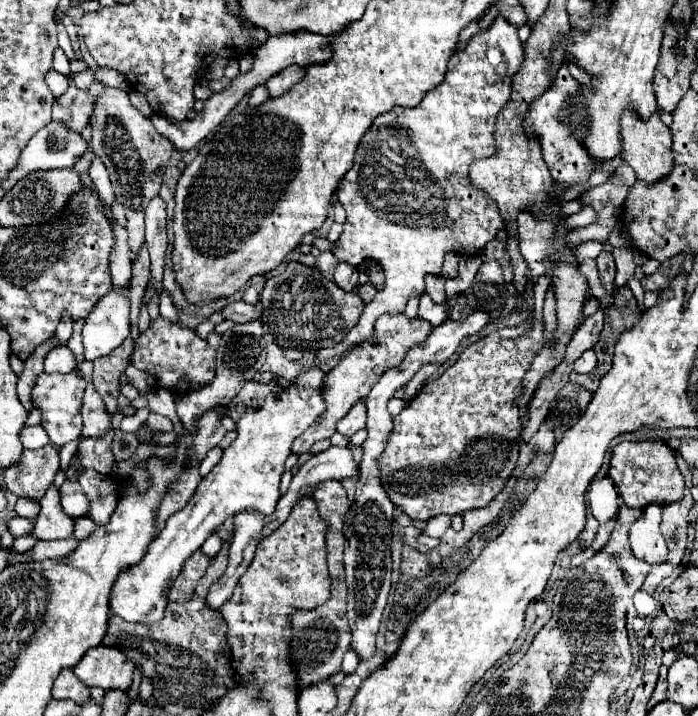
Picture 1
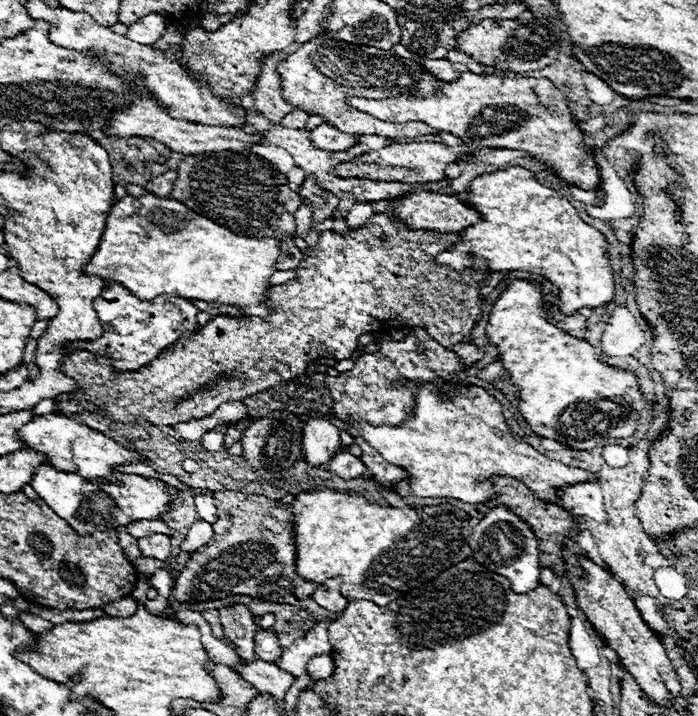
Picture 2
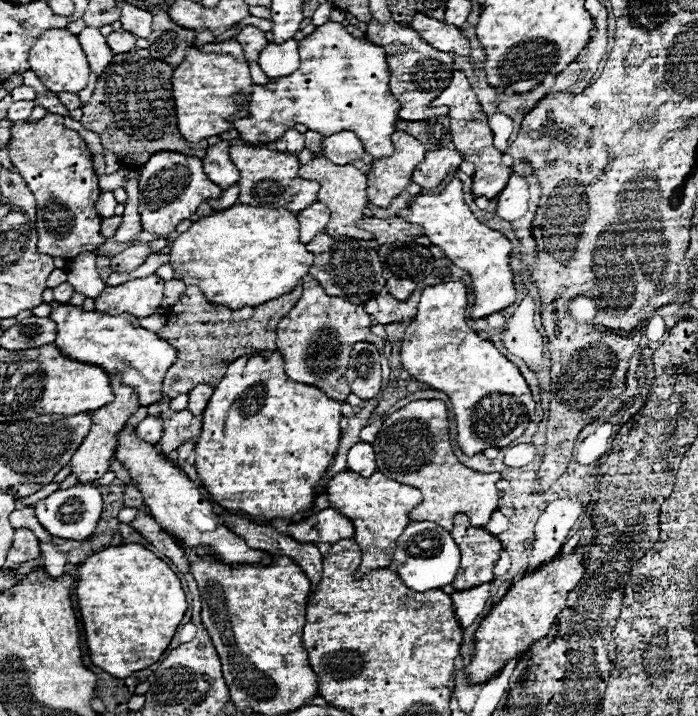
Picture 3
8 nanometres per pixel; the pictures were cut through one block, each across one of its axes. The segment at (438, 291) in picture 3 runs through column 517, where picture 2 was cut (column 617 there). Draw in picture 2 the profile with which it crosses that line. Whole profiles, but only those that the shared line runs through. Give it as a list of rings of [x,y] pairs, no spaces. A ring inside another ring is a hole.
[[[514,280],[496,300],[486,326],[486,336],[498,346],[500,360],[504,362],[514,386],[520,392],[520,412],[528,426],[542,438],[554,438],[576,450],[592,450],[602,446],[608,438],[630,438],[638,428],[640,412],[646,408],[640,392],[638,376],[630,370],[602,364],[596,358],[594,346],[582,338],[556,328],[546,320],[542,286],[538,282]]]

